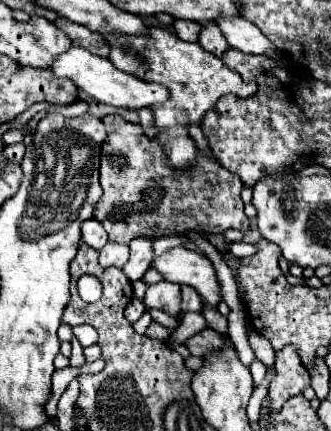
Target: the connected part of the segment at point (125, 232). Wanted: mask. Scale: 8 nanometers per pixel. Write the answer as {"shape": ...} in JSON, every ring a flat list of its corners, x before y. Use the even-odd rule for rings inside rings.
{"shape":[[106,116,102,118,108,138,102,144,102,162,100,162,100,184,102,184,102,198,96,204,94,218,102,222,112,242,130,244,144,228,166,228,184,232,198,232,198,234,224,234,226,230,248,230,250,220,244,214,244,202,240,198,242,180,228,172,224,166,216,162,210,154,196,152,196,164,192,168,170,168,166,152,158,140,152,140,144,134,140,124,126,122,122,116]]}

